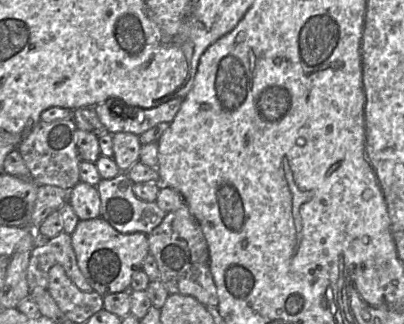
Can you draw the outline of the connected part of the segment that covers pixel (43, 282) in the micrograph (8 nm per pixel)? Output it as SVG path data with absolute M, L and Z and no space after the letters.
M65 231L32 249L27 271L30 291L36 287L47 290L49 271L54 265L62 265L67 276L79 289L93 291L79 268L71 234Z

